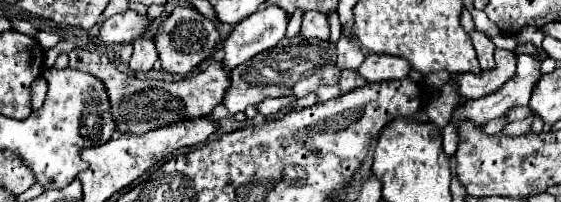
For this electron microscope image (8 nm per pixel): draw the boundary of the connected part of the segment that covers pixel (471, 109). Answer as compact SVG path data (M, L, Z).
M517 55L517 71L515 71L515 77L511 77L507 81L507 85L503 85L499 91L495 91L491 95L485 95L485 97L479 97L479 99L467 99L467 101L459 103L453 109L451 121L445 127L439 127L439 133L443 137L443 151L449 157L455 155L455 151L457 151L459 145L459 127L461 127L461 123L471 121L477 127L481 127L481 125L485 125L485 123L489 123L493 119L503 117L513 107L527 105L527 101L531 97L531 89L535 87L535 81L539 81L539 77L541 77L541 61L535 55Z

